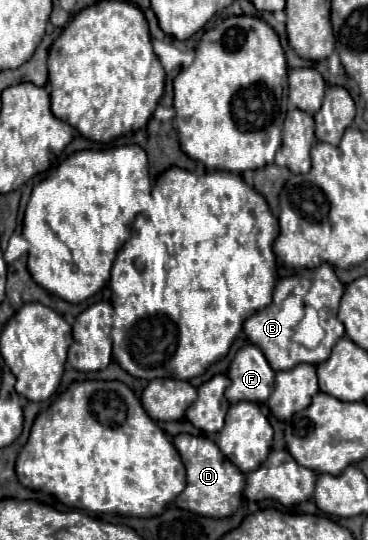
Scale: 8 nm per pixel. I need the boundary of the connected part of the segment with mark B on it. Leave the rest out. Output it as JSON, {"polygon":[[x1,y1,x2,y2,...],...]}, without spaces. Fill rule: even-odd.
{"polygon":[[321,264,319,268,303,270,299,274,281,278,275,286,273,302,269,306,261,308,259,312,255,312,253,316,249,316,243,324,243,330,249,338,249,342,253,342,255,346,261,348,261,352,265,354,265,358,267,358,269,366,273,366,273,370,289,370,301,362,309,362,309,364,317,366,325,358,329,358,329,350,333,348,333,342,337,342,337,338,345,336,345,328,337,318,339,300,341,300,343,292,345,292,345,286,339,282,339,278,335,276,335,272,329,264],[305,306,313,306,319,312,321,326,325,330,325,338,319,342,317,348,305,348,303,344,293,340,295,324,299,324,303,320]]}

